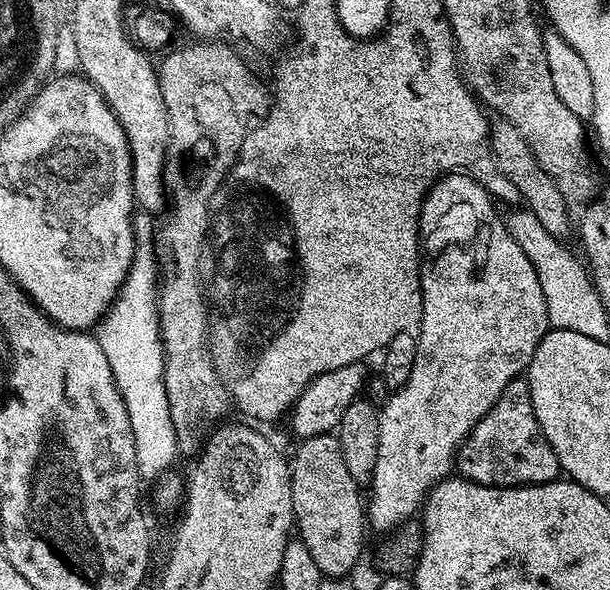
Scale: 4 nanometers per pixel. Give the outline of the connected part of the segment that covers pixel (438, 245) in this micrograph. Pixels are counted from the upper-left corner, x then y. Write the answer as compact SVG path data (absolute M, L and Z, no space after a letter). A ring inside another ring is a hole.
M450 173L449 176L442 177L434 184L433 188L425 195L421 205L421 239L423 242L423 257L427 262L427 279L421 282L421 298L423 299L423 311L421 312L421 324L417 338L417 354L415 355L415 367L411 367L411 379L401 389L392 390L388 394L389 402L380 406L381 422L379 423L379 455L373 464L373 475L368 482L367 488L367 521L373 525L382 535L388 535L397 528L398 525L405 524L414 516L413 512L420 510L424 506L426 497L436 485L445 480L454 472L457 460L457 451L462 443L465 442L469 432L485 415L495 407L499 395L507 387L507 383L518 380L528 370L531 359L535 355L535 347L543 339L543 335L548 333L551 326L547 313L547 302L543 297L543 290L539 285L539 277L535 273L531 260L519 247L519 243L512 238L509 233L509 226L497 214L497 209L493 206L493 201L489 198L488 188L478 182L468 173Z

